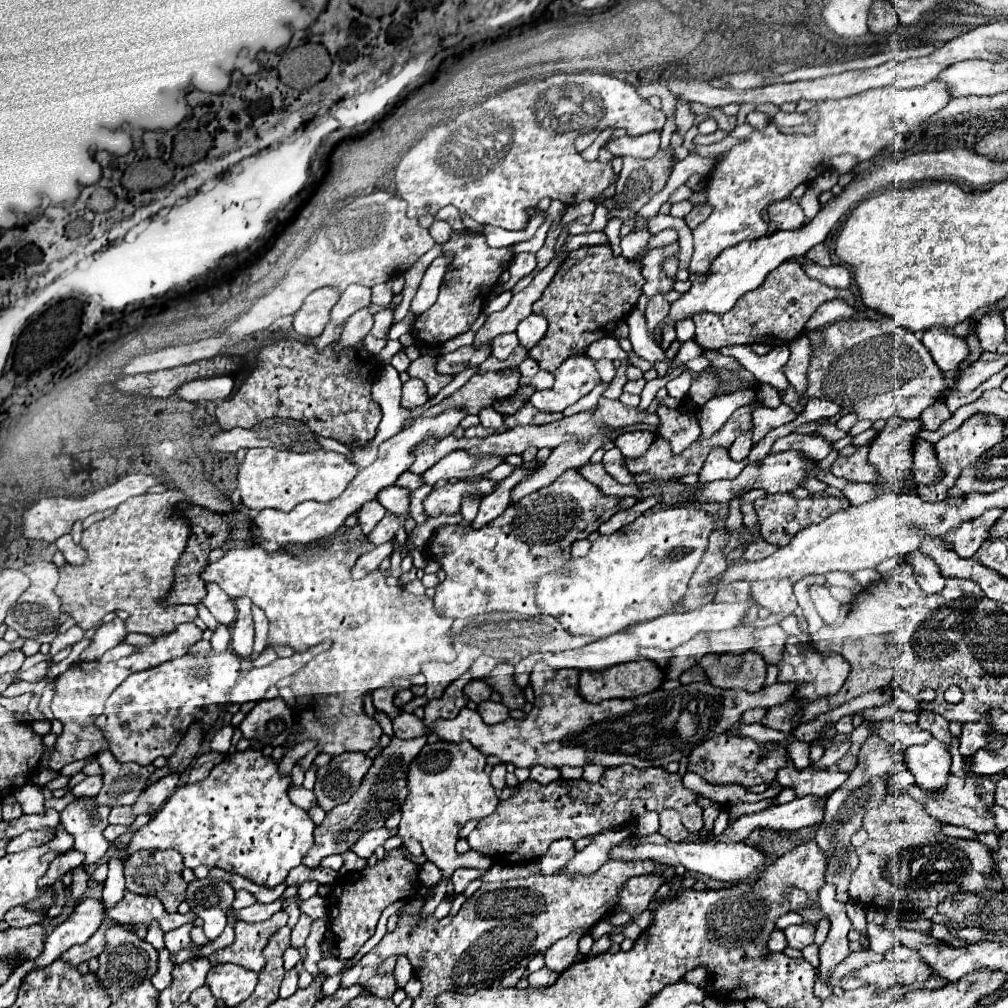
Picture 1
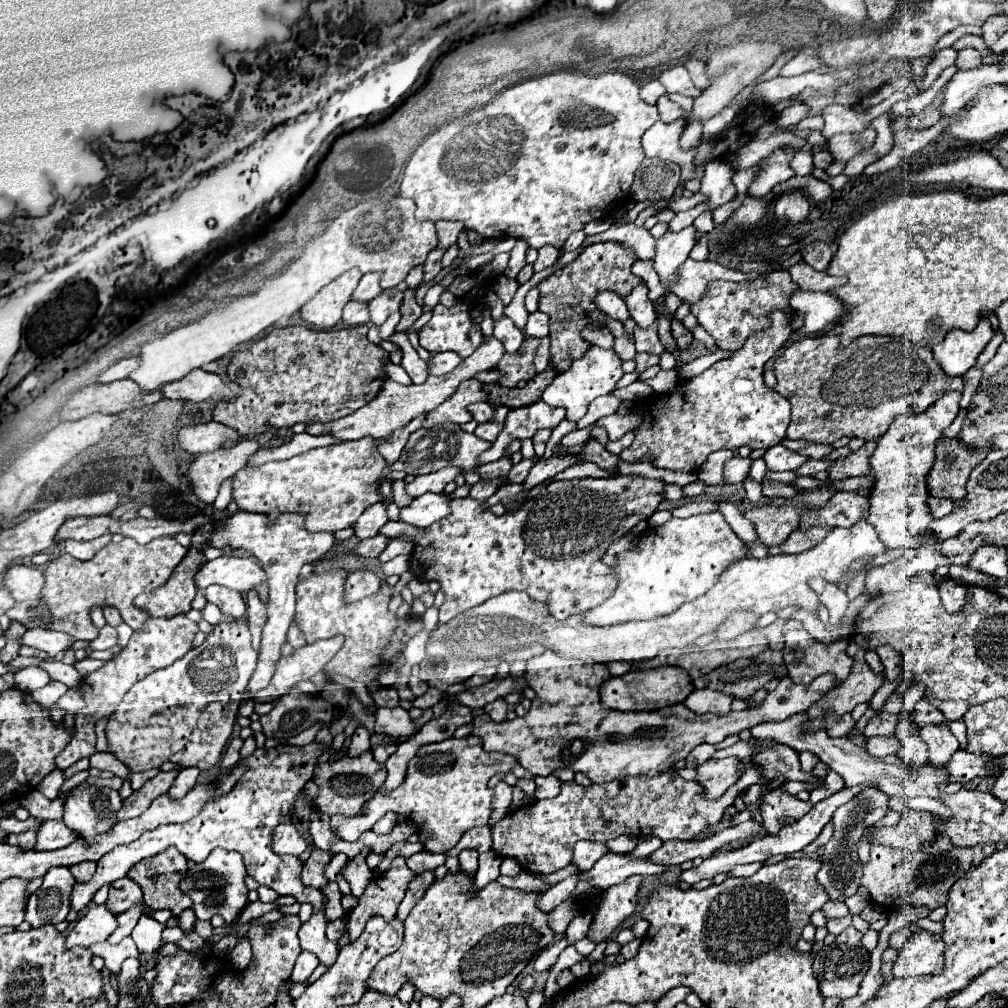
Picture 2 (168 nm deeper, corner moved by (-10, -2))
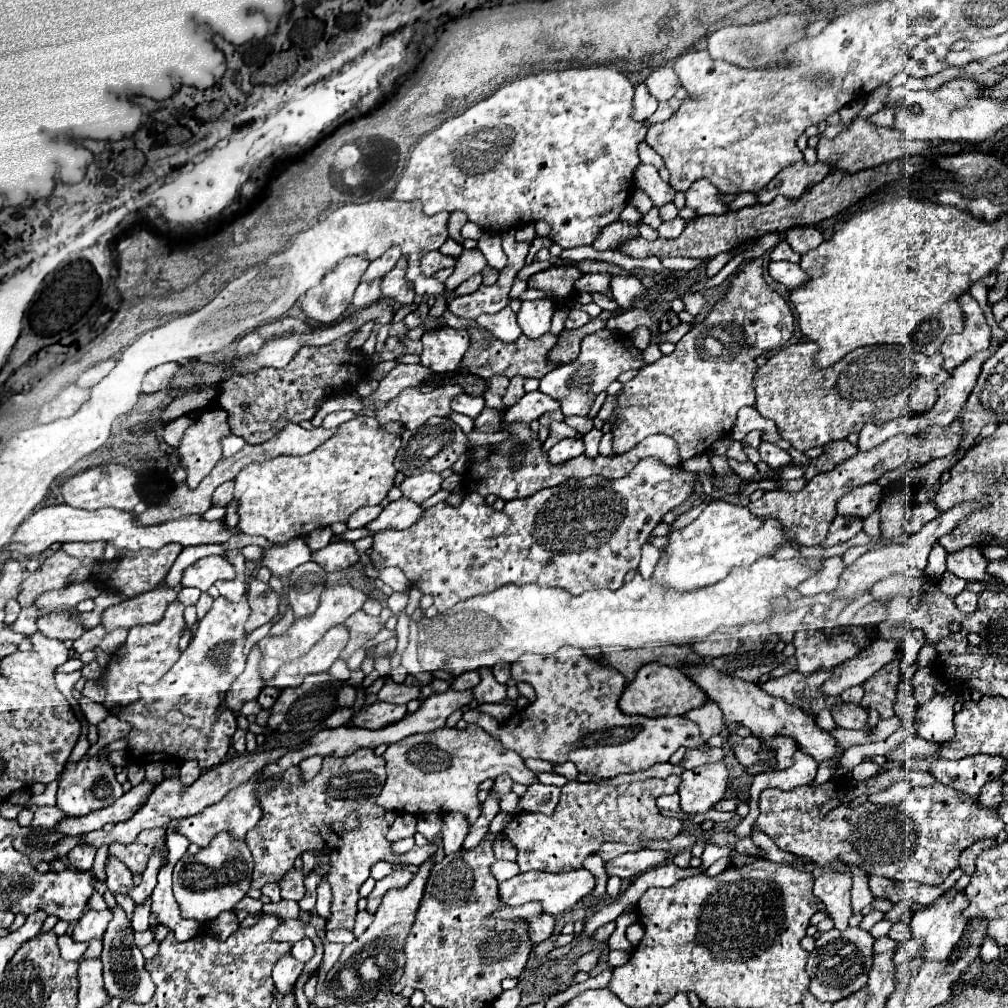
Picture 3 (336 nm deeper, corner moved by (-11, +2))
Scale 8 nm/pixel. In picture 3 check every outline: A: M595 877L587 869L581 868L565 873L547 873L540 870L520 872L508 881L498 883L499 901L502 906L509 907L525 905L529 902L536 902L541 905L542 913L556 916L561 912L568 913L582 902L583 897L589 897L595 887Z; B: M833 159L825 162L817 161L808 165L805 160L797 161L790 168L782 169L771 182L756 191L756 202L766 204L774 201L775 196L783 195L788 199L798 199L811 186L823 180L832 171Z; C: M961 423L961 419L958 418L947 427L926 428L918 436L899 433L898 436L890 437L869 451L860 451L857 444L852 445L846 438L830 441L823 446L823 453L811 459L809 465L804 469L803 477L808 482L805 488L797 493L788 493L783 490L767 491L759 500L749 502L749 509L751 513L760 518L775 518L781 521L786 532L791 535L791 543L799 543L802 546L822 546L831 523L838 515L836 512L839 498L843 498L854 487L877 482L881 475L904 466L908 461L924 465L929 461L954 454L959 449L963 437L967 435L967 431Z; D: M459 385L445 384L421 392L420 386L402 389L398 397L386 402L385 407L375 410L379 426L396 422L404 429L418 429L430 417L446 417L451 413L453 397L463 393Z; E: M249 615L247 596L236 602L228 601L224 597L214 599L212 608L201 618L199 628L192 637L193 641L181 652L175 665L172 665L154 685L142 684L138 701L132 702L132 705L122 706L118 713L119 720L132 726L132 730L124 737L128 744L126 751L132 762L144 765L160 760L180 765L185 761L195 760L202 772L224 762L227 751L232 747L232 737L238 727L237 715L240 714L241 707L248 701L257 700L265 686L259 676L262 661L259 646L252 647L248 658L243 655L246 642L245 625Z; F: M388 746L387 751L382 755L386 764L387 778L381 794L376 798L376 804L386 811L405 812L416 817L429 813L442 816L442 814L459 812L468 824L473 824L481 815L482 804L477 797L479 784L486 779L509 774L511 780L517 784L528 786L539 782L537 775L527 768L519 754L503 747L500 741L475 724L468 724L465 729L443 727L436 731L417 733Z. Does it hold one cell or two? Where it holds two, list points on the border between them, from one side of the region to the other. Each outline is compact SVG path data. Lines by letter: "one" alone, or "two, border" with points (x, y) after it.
A: one
B: one
C: two, border (859, 449), (852, 456), (843, 462), (839, 462), (829, 470), (818, 472), (808, 482)
D: one
E: two, border (246, 658), (243, 670), (232, 681), (220, 706), (222, 709), (229, 709), (236, 716)
F: one

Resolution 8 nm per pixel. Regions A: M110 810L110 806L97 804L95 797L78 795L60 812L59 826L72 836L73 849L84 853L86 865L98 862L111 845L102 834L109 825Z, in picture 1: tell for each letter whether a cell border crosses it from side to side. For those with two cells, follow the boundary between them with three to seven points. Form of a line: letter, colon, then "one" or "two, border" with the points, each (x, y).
A: one

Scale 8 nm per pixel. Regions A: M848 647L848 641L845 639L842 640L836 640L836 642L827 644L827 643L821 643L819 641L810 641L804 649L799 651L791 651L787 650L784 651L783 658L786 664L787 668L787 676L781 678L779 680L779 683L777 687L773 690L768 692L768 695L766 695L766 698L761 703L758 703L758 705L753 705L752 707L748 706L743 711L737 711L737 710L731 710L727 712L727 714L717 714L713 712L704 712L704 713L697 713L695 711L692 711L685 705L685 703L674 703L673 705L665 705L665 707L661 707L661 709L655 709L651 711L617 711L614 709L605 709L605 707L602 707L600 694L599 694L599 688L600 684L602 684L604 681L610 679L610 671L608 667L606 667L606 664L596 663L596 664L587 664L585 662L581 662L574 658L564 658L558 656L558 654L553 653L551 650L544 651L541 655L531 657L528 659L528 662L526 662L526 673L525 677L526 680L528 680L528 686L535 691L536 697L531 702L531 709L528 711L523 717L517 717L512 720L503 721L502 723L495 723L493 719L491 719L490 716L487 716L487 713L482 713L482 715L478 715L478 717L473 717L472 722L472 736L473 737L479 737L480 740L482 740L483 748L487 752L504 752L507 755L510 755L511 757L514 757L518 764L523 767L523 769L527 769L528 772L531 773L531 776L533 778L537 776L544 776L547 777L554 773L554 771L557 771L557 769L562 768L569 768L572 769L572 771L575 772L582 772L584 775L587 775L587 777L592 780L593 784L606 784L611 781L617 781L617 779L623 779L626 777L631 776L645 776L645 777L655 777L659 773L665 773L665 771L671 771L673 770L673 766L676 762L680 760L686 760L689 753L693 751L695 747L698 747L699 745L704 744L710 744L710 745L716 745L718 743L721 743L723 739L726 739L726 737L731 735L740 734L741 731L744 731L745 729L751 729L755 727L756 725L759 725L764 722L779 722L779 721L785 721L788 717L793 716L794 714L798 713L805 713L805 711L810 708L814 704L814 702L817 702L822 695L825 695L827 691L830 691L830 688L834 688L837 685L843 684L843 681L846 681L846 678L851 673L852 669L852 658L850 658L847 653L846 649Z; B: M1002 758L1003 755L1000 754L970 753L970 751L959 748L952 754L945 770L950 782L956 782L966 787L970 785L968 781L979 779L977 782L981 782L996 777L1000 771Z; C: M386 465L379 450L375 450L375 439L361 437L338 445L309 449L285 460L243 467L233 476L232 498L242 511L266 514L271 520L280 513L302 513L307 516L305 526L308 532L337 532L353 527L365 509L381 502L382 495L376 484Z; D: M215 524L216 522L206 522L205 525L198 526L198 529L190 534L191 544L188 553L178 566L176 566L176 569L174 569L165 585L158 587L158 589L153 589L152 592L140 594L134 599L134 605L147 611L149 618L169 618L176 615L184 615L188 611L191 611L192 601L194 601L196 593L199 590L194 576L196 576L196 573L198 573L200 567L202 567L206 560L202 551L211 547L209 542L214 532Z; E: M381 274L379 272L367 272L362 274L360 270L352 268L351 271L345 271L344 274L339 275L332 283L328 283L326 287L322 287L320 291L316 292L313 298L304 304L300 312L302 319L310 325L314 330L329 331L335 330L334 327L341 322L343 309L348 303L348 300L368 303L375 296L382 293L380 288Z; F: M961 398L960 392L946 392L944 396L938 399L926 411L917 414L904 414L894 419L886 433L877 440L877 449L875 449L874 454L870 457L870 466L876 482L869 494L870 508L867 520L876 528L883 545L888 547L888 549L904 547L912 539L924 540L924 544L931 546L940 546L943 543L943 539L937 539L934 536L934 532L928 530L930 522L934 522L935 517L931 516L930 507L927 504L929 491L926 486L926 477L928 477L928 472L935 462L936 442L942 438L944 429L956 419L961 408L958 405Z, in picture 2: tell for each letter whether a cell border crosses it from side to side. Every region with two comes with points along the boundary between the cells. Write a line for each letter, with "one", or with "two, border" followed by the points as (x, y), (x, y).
A: two, border (787, 676), (795, 682), (808, 683), (819, 674), (828, 672), (837, 684)
B: one
C: one
D: one
E: two, border (363, 274), (350, 296), (351, 299)
F: one

